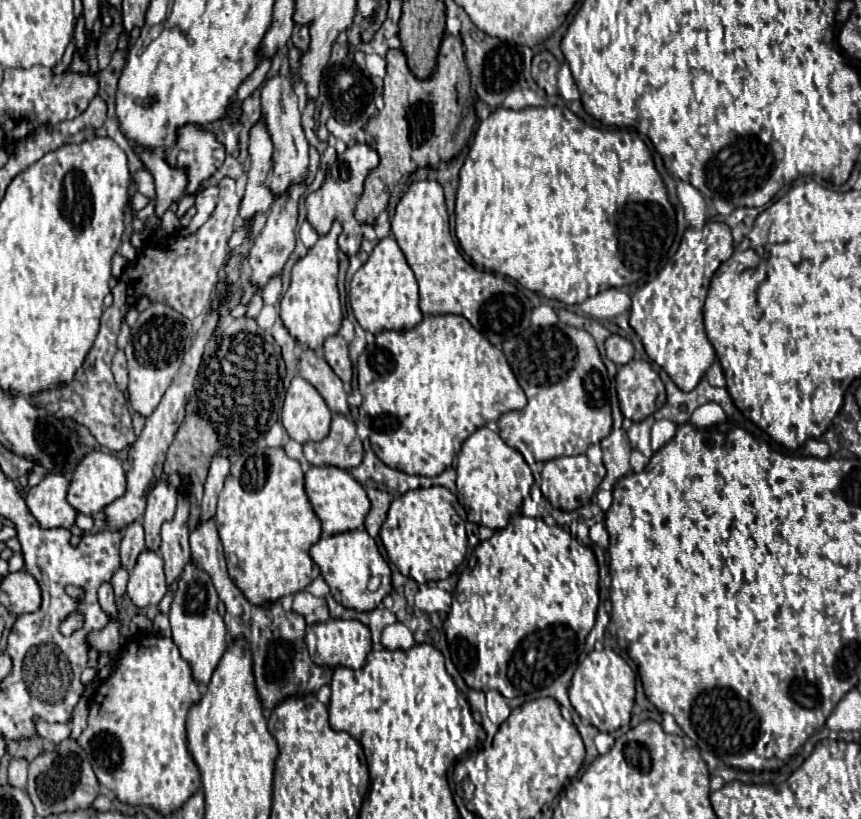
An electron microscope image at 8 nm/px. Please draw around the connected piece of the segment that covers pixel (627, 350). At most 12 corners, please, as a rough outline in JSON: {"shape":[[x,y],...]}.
{"shape":[[617,334],[607,338],[605,352],[617,366],[631,362],[633,344]]}

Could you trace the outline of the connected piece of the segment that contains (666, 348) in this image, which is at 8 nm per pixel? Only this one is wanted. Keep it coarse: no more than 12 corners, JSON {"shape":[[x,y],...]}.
{"shape":[[731,228],[687,229],[633,296],[649,360],[691,392],[715,360],[703,304]]}

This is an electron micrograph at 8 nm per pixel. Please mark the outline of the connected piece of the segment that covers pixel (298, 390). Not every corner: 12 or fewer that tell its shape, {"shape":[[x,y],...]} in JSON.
{"shape":[[295,376],[281,422],[305,444],[329,432],[331,410],[307,380]]}

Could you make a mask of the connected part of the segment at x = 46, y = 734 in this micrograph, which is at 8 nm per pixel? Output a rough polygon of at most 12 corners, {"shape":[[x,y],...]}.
{"shape":[[35,720],[39,736],[51,744],[69,738],[69,724]]}

